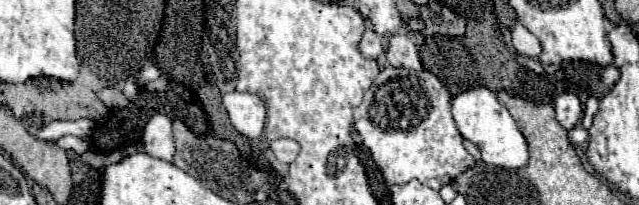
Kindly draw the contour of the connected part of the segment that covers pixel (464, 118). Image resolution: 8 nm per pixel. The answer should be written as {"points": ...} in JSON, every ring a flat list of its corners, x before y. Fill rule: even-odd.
{"points":[[478,87,456,95,452,99,452,115,462,137,472,141,480,149,484,163,504,169,520,169,528,165,530,159,528,143,520,133,514,117,508,113,508,109,498,101,496,93,492,93,490,89]]}

